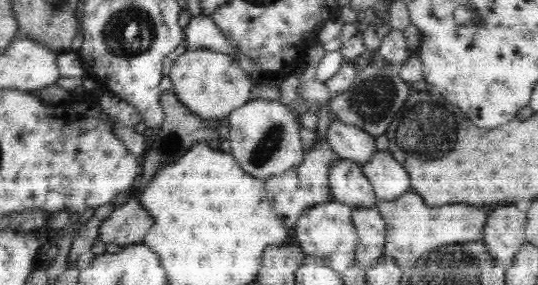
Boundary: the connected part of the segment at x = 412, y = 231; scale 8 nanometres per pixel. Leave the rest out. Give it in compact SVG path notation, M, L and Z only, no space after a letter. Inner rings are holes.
M413 191L404 193L394 200L378 202L377 208L387 225L384 258L393 259L399 268L411 267L421 255L447 244L480 242L491 213L485 211L483 205L479 207L449 203L429 207L424 199Z

